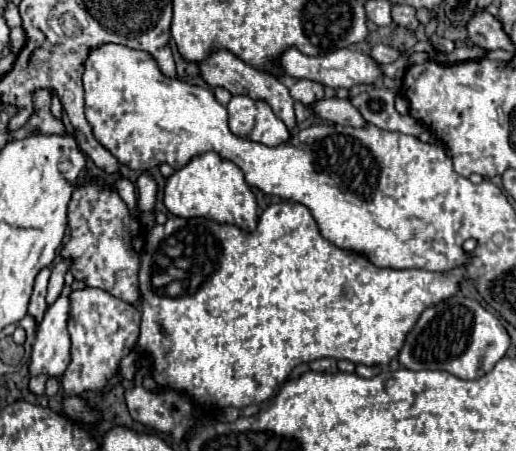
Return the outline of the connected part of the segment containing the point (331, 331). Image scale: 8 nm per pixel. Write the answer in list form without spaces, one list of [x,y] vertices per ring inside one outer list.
[[[292,201],[270,205],[262,217],[258,219],[258,227],[252,233],[244,233],[236,225],[218,225],[208,219],[184,219],[184,217],[168,217],[164,225],[156,225],[146,239],[142,251],[142,265],[140,265],[140,293],[142,293],[142,325],[140,325],[140,339],[137,344],[142,351],[152,357],[152,375],[160,387],[170,387],[174,391],[184,391],[192,397],[194,403],[202,407],[248,407],[248,405],[262,405],[266,403],[280,383],[284,383],[290,371],[300,363],[310,363],[314,359],[332,357],[332,359],[346,359],[352,363],[362,365],[388,365],[404,345],[404,335],[414,327],[420,313],[458,291],[458,285],[464,277],[464,267],[456,267],[448,273],[432,273],[424,269],[380,269],[374,267],[364,255],[350,253],[338,249],[328,239],[324,239],[312,219],[312,213]]]

